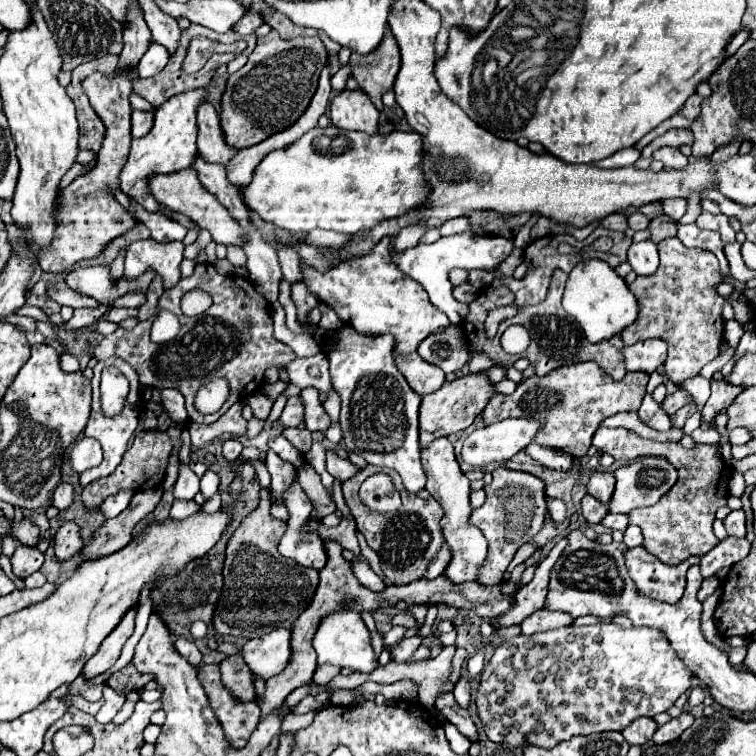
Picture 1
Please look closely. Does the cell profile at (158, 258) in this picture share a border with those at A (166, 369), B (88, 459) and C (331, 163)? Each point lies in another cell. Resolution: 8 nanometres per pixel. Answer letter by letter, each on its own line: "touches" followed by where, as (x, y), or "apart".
A: touches (174, 285)
B: apart
C: apart

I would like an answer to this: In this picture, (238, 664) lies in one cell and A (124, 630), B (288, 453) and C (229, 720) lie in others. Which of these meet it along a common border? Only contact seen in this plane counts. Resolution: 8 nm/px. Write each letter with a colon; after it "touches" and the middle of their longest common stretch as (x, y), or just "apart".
A: apart
B: apart
C: touches (230, 689)

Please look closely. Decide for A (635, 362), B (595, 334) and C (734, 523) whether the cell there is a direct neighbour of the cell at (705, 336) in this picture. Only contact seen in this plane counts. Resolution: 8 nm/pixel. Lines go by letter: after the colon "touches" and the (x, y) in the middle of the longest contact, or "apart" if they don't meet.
A: touches (654, 337)
B: touches (637, 310)
C: apart

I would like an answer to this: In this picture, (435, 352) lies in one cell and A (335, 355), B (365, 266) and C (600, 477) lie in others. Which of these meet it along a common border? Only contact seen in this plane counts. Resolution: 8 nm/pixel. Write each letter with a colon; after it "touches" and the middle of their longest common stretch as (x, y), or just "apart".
A: apart
B: touches (420, 342)
C: apart

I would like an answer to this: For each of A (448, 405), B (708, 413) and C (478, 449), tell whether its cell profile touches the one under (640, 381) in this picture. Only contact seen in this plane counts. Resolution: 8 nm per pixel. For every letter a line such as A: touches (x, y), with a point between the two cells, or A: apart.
A: touches (486, 403)
B: apart
C: touches (517, 417)

